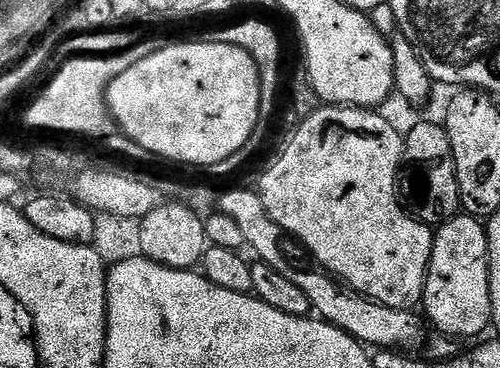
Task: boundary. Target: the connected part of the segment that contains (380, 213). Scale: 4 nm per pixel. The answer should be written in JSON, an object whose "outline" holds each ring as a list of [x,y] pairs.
{"outline":[[[326,104],[321,108],[315,108],[311,114],[305,115],[298,123],[296,129],[291,133],[295,134],[287,140],[286,147],[278,154],[278,159],[263,172],[262,179],[256,183],[256,189],[262,195],[262,203],[271,220],[289,237],[291,234],[292,237],[299,238],[314,253],[315,260],[319,262],[315,263],[323,271],[329,272],[335,279],[341,280],[351,290],[357,290],[358,293],[364,294],[368,298],[375,298],[380,304],[388,304],[388,308],[404,310],[417,307],[422,301],[422,293],[426,287],[426,269],[430,266],[430,257],[434,247],[434,230],[407,212],[400,201],[396,183],[400,178],[404,138],[401,133],[398,135],[397,128],[384,115],[378,113],[382,112],[361,106],[331,106]]]}

